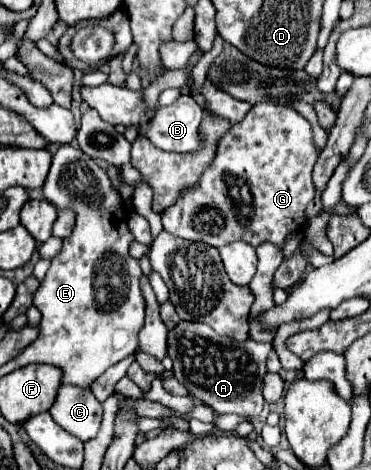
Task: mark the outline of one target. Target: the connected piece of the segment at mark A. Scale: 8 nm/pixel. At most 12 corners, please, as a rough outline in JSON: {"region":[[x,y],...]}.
{"region":[[206,323],[168,331],[176,379],[216,413],[254,419],[270,343]]}

